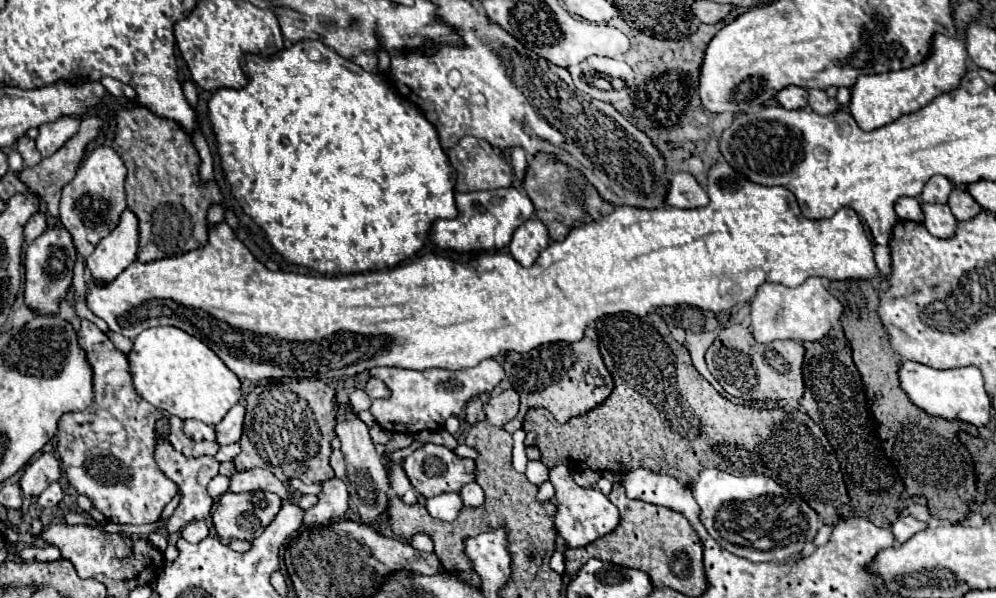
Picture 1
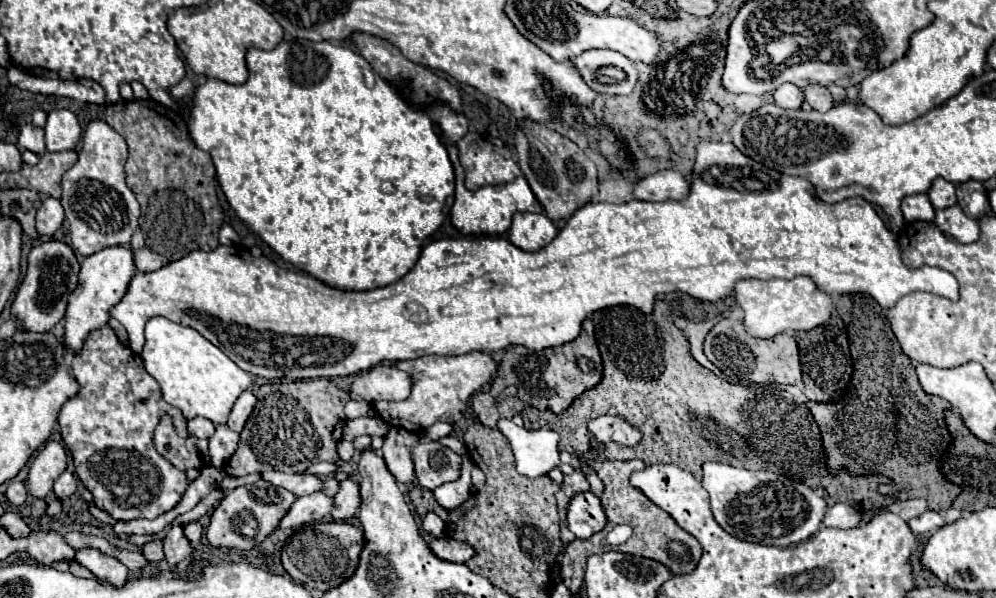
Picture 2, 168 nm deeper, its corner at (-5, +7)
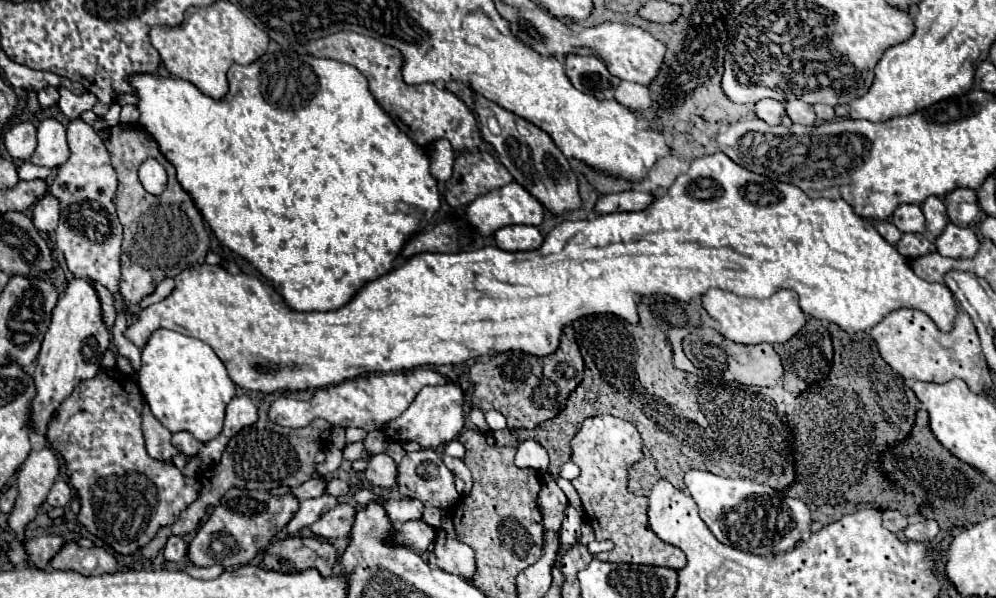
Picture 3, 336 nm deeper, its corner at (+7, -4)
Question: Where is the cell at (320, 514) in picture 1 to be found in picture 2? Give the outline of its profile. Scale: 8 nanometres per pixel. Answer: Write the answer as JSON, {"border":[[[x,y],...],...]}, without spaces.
{"border":[[[334,498],[332,502],[334,504],[332,504],[332,510],[330,510],[330,516],[336,522],[352,518],[360,508],[360,498]]]}

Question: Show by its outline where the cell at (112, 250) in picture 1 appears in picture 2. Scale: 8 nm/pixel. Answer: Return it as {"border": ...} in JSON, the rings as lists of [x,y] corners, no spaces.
{"border":[[[110,246],[104,248],[92,256],[88,256],[82,262],[80,268],[80,284],[68,298],[68,310],[66,310],[66,346],[70,346],[74,352],[78,352],[84,344],[84,338],[96,330],[102,328],[110,318],[110,308],[120,302],[124,296],[128,282],[132,274],[136,272],[134,266],[134,250],[128,246]]]}

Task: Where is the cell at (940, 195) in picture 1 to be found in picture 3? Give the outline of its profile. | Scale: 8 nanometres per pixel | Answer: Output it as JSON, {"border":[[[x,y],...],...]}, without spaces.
{"border":[[[928,197],[922,203],[922,211],[926,215],[926,233],[928,233],[928,237],[936,239],[948,223],[948,215],[946,215],[946,207],[944,207],[942,199]]]}

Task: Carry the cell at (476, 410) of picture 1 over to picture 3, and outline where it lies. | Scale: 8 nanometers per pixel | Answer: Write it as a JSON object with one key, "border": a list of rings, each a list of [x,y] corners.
{"border":[[[570,325],[564,327],[560,347],[546,357],[534,357],[524,351],[506,351],[490,359],[478,361],[470,369],[474,385],[472,405],[484,411],[496,409],[506,417],[508,429],[536,429],[540,423],[556,417],[568,395],[578,387],[584,375],[584,361]]]}

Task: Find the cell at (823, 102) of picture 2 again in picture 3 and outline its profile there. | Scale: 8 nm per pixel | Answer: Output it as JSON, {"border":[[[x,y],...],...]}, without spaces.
{"border":[[[794,99],[794,101],[786,101],[786,115],[792,119],[792,123],[800,123],[800,125],[814,125],[816,123],[816,115],[812,105]]]}

